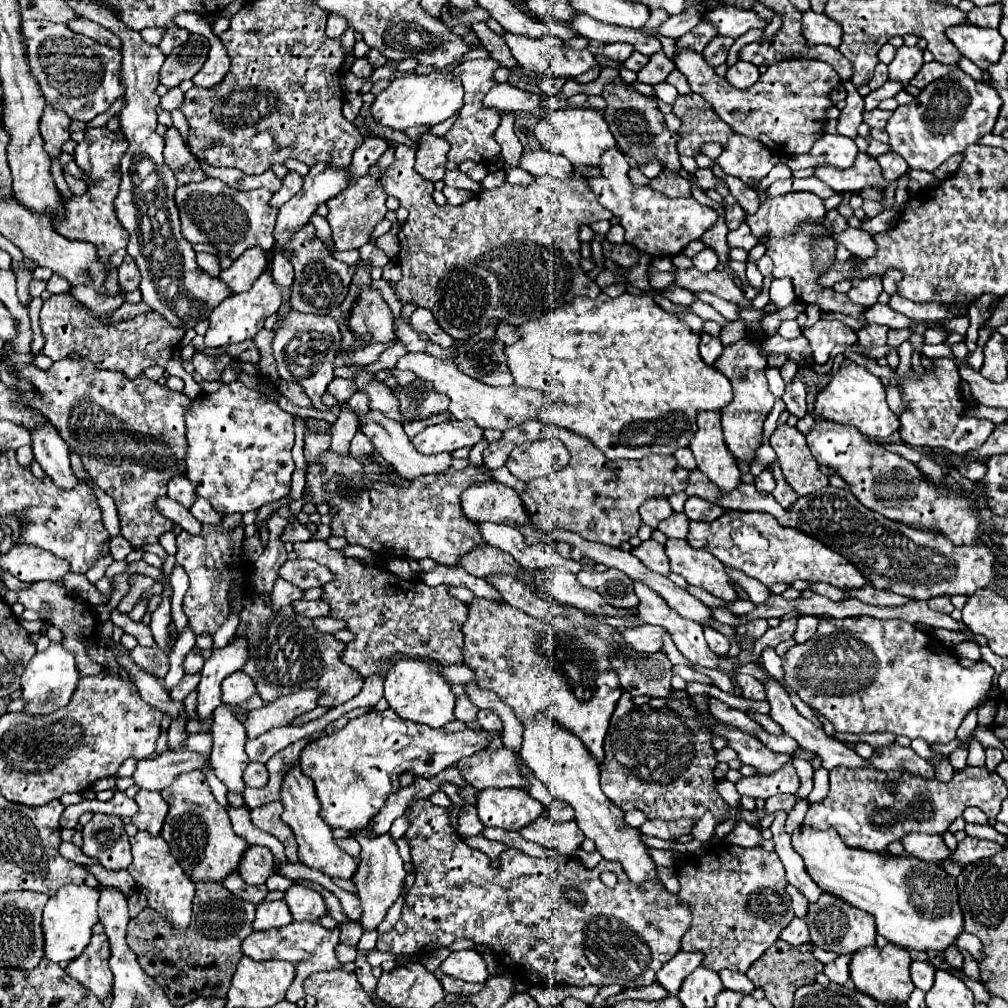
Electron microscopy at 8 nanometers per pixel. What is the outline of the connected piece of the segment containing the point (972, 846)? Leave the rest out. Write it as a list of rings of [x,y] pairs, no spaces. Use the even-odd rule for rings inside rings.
[[[965,836],[965,840],[961,840],[957,844],[957,850],[951,854],[951,860],[953,864],[959,864],[959,866],[967,866],[971,862],[977,862],[979,858],[987,858],[987,856],[993,856],[997,854],[999,850],[1003,850],[1001,846],[997,846],[995,842],[989,842],[989,840],[979,840],[979,838],[971,838],[971,836]]]

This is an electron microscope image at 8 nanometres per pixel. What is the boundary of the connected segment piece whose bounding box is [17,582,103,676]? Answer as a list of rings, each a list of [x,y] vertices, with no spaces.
[[[35,582],[29,588],[19,590],[17,594],[19,594],[19,604],[23,604],[29,610],[35,610],[43,622],[49,622],[49,624],[57,626],[63,632],[61,644],[65,646],[65,650],[71,650],[71,654],[75,654],[79,676],[95,676],[95,674],[101,674],[103,668],[89,658],[87,646],[85,646],[85,640],[89,640],[95,634],[95,624],[97,624],[97,620],[95,620],[95,608],[91,604],[81,602],[79,598],[73,598],[57,582]]]

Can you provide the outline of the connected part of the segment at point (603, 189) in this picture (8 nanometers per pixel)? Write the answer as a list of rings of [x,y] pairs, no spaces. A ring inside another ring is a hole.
[[[617,146],[603,154],[599,168],[603,178],[589,178],[589,186],[601,206],[611,210],[613,216],[621,218],[625,242],[641,252],[651,256],[677,256],[689,242],[699,240],[707,230],[711,230],[719,218],[717,210],[699,204],[695,198],[671,200],[651,190],[651,186],[633,186],[629,180],[627,160]]]

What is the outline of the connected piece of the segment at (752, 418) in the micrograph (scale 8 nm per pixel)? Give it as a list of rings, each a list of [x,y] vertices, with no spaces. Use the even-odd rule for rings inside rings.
[[[741,338],[735,344],[729,344],[723,348],[723,354],[717,358],[715,368],[721,370],[731,386],[733,386],[733,400],[721,410],[721,422],[723,422],[723,434],[725,442],[731,450],[731,454],[737,460],[747,460],[749,464],[753,462],[753,454],[761,444],[761,432],[763,432],[763,422],[769,414],[769,410],[775,404],[773,394],[767,390],[767,376],[765,376],[765,354],[761,352],[761,346],[755,344],[749,338]]]

